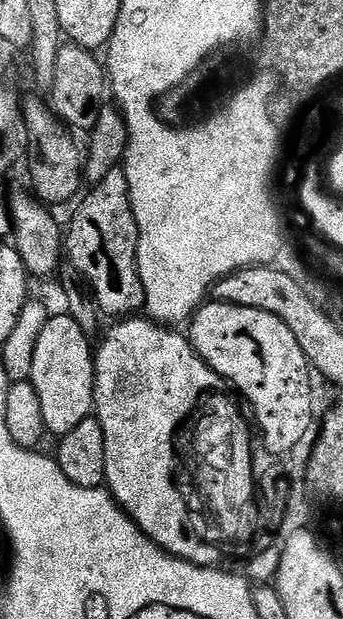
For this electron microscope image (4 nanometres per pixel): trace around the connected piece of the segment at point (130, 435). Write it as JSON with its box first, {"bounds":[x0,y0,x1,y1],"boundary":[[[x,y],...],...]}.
{"bounds":[94,318,228,568],"boundary":[[[122,318],[114,324],[110,329],[105,329],[104,335],[97,341],[96,351],[94,353],[94,412],[96,419],[100,422],[100,426],[104,430],[104,456],[106,458],[106,482],[105,487],[108,489],[114,501],[118,503],[134,519],[136,526],[140,526],[140,530],[144,530],[144,534],[148,534],[148,538],[152,538],[152,542],[156,542],[168,554],[172,554],[181,560],[187,560],[190,564],[195,564],[201,568],[212,568],[221,565],[222,552],[214,544],[209,544],[206,540],[201,540],[198,536],[190,533],[190,508],[186,505],[184,497],[178,493],[178,488],[174,485],[174,435],[178,432],[178,427],[182,424],[182,419],[189,414],[190,411],[199,407],[200,401],[207,394],[222,394],[227,391],[228,385],[226,379],[220,374],[216,374],[216,370],[212,370],[204,362],[204,358],[200,358],[198,351],[193,348],[189,339],[185,335],[182,336],[181,331],[175,330],[173,327],[156,324],[149,318]]]}

